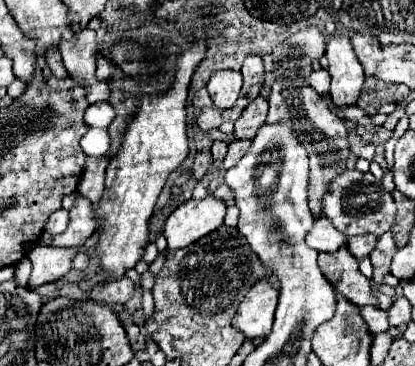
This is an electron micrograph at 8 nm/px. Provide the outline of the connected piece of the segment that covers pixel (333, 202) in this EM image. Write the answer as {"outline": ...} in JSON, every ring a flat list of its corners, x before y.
{"outline":[[347,169,329,183,327,193,321,201,321,211,335,225,335,229,339,229,343,235,351,237,351,235,373,233,379,237,385,231,389,231,393,225,395,201,391,193,383,189,381,181,377,183,377,179,371,173,359,173,359,171]]}

